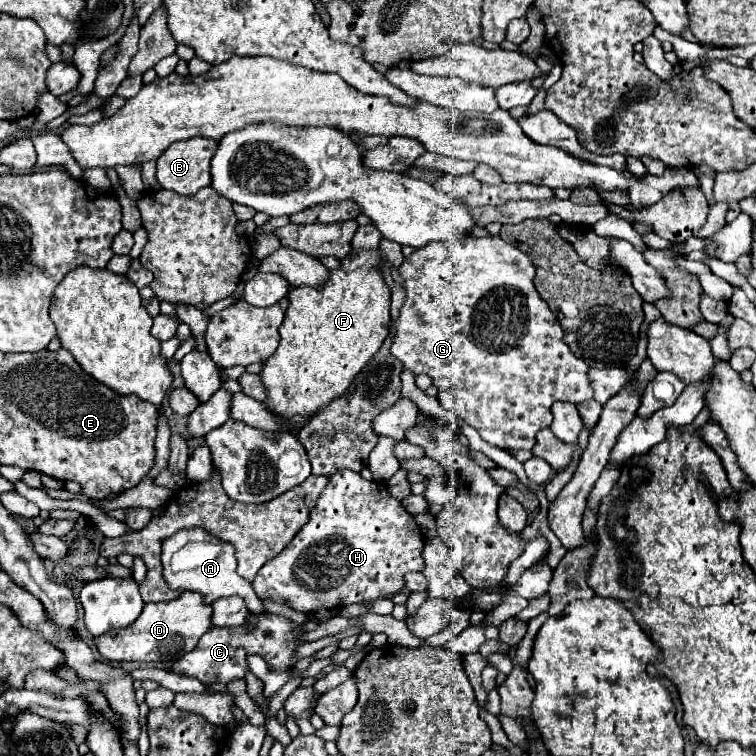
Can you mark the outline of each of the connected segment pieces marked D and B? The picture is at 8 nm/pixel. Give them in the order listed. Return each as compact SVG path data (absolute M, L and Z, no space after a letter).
M183 592L171 602L149 602L141 616L127 628L105 632L95 638L95 646L105 660L135 660L135 662L175 662L185 652L195 650L199 638L211 626L211 606L203 606L203 596L197 592Z
M189 138L183 142L173 142L157 160L157 180L165 190L173 190L183 196L191 196L197 190L211 184L211 158L217 150L215 140Z

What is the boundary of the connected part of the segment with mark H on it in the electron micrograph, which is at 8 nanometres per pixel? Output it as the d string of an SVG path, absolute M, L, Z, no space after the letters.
M341 470L341 472L335 472L331 478L329 478L329 484L323 488L317 504L311 508L311 514L309 514L309 522L297 532L297 536L289 542L289 546L279 554L275 556L273 560L269 560L269 564L265 564L257 578L253 580L253 588L255 588L255 594L261 598L261 600L271 600L271 602L277 602L277 604L287 604L291 606L293 610L297 612L303 612L303 614L309 614L309 612L315 612L319 608L343 608L347 604L353 604L353 602L363 602L363 600L377 600L377 598L385 598L389 594L397 594L403 590L405 582L403 582L403 576L407 572L423 572L423 546L425 546L425 536L421 532L421 528L417 526L415 518L401 506L399 500L395 500L389 492L387 492L387 484L381 484L381 482L375 482L375 480L363 480L359 476L359 472L353 472L353 470Z

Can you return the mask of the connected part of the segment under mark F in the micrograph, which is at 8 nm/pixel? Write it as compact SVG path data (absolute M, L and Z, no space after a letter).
M375 248L375 250L363 250L363 252L357 250L353 256L345 256L345 258L341 260L341 266L339 266L337 270L331 270L331 272L329 272L329 278L327 278L321 286L297 286L297 288L293 288L293 290L289 292L289 296L287 296L287 298L289 298L289 308L287 308L287 312L285 312L283 324L279 326L281 342L279 342L275 354L267 358L267 362L265 362L265 366L263 366L263 372L259 374L261 380L263 380L263 384L265 384L265 388L267 388L267 402L265 402L265 406L271 408L275 414L283 414L281 418L291 418L291 416L295 416L295 414L299 414L299 416L313 416L313 414L317 414L319 410L323 410L325 404L331 402L335 396L345 394L347 388L349 388L349 384L351 384L351 380L357 376L357 372L373 358L373 354L375 354L375 352L381 348L381 344L385 342L385 338L387 338L387 334L389 334L387 328L389 328L391 290L389 290L389 286L381 280L381 276L377 274L377 264L381 264L379 248Z

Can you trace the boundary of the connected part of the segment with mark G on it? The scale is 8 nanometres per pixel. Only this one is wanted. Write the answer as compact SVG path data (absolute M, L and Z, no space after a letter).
M463 238L457 244L449 244L449 242L433 242L427 248L419 248L415 250L409 258L405 258L405 262L399 268L401 276L405 278L405 290L407 290L407 298L405 304L401 308L401 316L399 320L393 322L397 334L391 346L391 354L395 358L399 358L403 362L403 366L415 374L427 374L433 378L433 386L439 390L439 402L455 412L459 418L463 418L469 426L473 426L481 438L493 446L499 448L525 448L531 450L535 444L535 432L541 428L549 426L549 414L551 414L551 404L553 402L573 402L579 404L583 400L591 400L593 392L591 386L587 384L587 364L583 364L583 360L579 360L577 356L573 356L573 352L569 350L569 346L563 342L563 330L555 318L555 314L549 310L549 306L541 300L539 292L533 286L533 276L535 276L535 266L531 264L529 256L523 254L519 248L503 242L501 238Z

